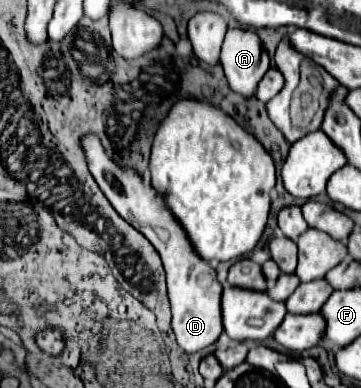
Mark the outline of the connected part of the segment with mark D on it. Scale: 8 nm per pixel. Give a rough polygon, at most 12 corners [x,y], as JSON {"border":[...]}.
{"border":[[83,138],[121,218],[161,254],[183,352],[217,342],[221,286],[137,172]]}

